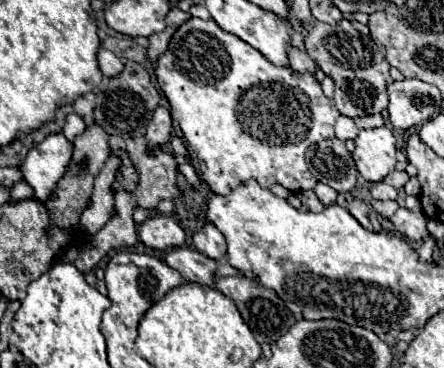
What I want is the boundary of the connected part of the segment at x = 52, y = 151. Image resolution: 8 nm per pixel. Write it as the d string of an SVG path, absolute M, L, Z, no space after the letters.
M50 133L44 141L28 151L28 157L20 169L24 173L24 181L34 189L36 199L48 199L50 191L68 169L70 159L72 143L64 137L64 133Z

